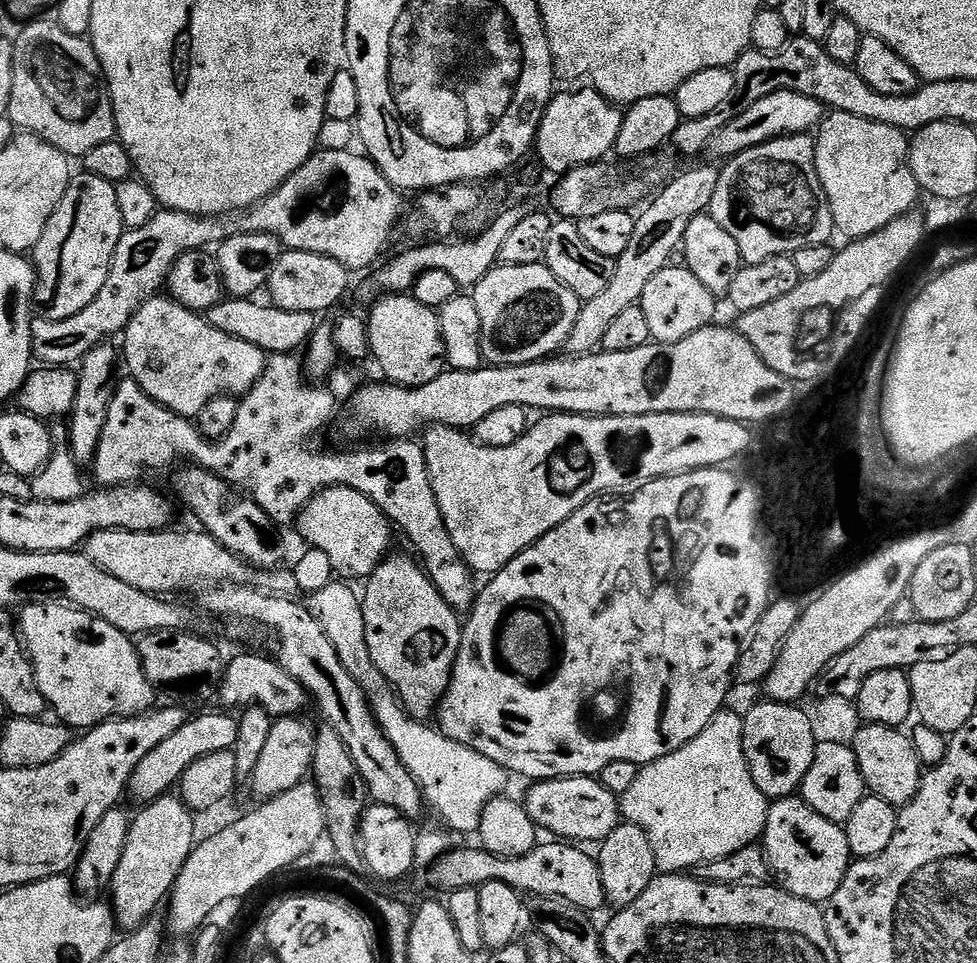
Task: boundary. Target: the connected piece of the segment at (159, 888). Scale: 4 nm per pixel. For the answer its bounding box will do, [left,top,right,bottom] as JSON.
[110,795,198,933]

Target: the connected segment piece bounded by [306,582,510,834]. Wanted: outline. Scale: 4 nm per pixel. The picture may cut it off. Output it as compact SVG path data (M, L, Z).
M333 582L326 590L318 590L307 597L306 607L310 614L326 630L326 638L334 642L334 650L338 650L338 658L342 658L342 666L350 670L354 682L362 686L368 696L368 705L372 707L374 718L380 729L386 734L390 746L398 750L398 758L402 758L402 766L410 770L414 782L424 795L424 803L429 813L433 812L445 829L461 834L479 833L482 822L482 810L495 798L505 795L504 788L510 781L510 773L498 762L486 758L486 754L478 754L478 750L470 750L470 746L462 746L462 742L454 742L446 738L439 730L432 732L431 723L421 722L404 709L399 696L391 684L374 666L374 658L370 658L370 650L366 646L366 622L364 621L364 605L357 589L344 582Z

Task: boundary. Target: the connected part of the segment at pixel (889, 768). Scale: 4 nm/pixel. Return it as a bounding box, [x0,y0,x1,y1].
[850,724,922,806]

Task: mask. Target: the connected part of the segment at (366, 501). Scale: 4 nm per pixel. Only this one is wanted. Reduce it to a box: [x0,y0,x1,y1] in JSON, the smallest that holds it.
[298,488,393,581]

